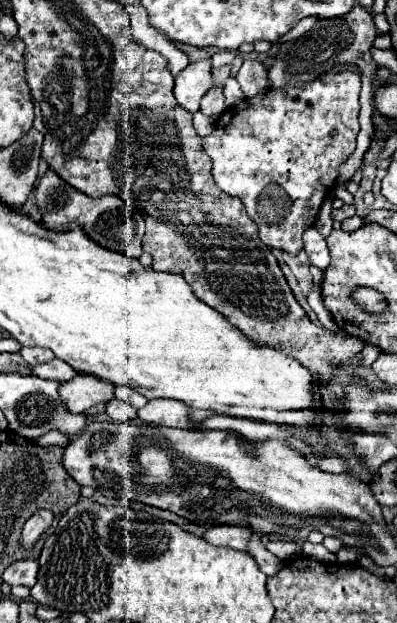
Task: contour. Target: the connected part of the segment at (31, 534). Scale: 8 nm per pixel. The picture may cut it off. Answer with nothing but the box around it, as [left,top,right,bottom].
[20,511,52,549]

